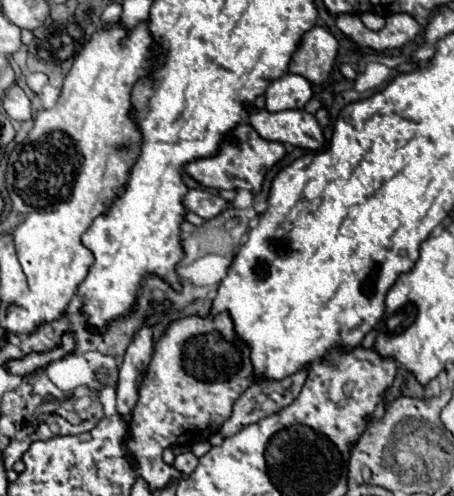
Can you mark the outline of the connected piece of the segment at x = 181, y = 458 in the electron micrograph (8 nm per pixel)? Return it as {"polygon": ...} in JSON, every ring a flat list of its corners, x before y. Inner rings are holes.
{"polygon":[[188,450,188,452,180,452,180,454,176,454,174,468,176,468,178,472,186,474,186,476,196,468,196,464,198,464,198,458,196,458,190,450]]}

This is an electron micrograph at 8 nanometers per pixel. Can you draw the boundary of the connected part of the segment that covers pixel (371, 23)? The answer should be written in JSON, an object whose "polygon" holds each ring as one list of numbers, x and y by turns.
{"polygon":[[370,12,362,14,362,16,360,16,360,20,362,20,362,22,364,22,364,26,366,26,366,28,370,28,370,30,382,30,382,28,384,28,384,24,386,24,386,20,384,20,382,16,376,16,376,14,370,14]]}

